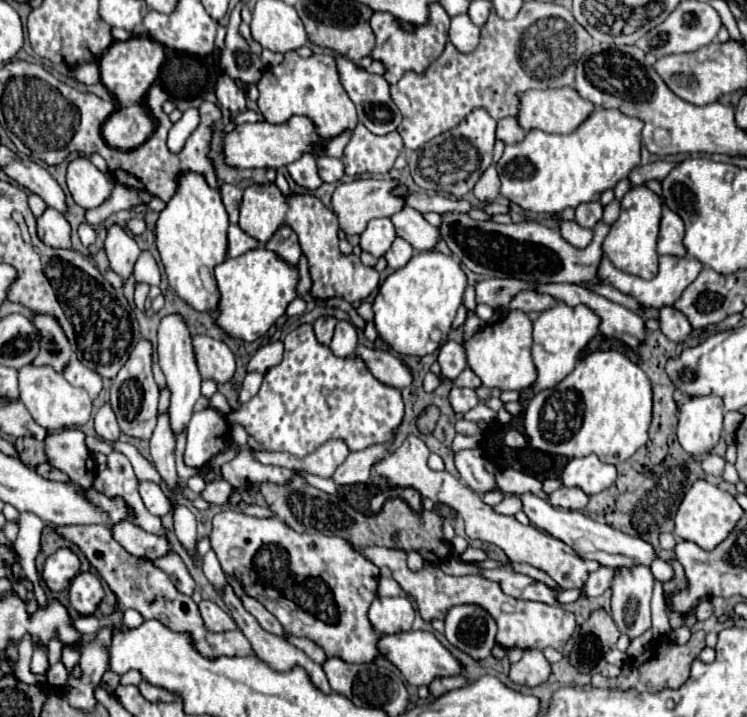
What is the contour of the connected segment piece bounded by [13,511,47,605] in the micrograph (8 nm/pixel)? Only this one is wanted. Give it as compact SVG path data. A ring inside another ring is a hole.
M21 513L19 515L19 535L15 539L15 551L17 551L17 557L21 559L21 567L27 575L27 579L33 583L33 593L35 593L35 599L39 603L45 605L47 601L47 595L41 587L41 581L39 581L39 573L35 569L35 555L39 551L39 537L41 537L41 529L45 527L45 523L35 515L35 513Z

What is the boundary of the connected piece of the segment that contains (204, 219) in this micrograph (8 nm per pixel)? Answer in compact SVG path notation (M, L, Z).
M181 171L175 181L177 191L157 219L157 249L171 289L175 289L177 295L197 311L213 313L219 297L213 267L227 257L227 211L223 207L219 189L209 187L203 175Z

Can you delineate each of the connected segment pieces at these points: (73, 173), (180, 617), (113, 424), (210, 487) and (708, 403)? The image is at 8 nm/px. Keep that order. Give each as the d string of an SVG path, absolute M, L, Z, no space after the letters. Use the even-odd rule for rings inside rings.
M79 157L67 167L67 187L77 205L83 209L95 209L111 197L115 183L87 157Z
M67 525L67 527L53 527L63 539L71 541L79 547L79 551L87 557L91 567L99 573L99 577L109 585L109 589L117 595L117 601L121 607L131 607L143 615L143 619L159 619L161 623L169 625L171 629L185 629L193 633L193 641L197 641L197 649L205 653L207 657L217 657L221 653L225 655L245 655L251 653L249 641L243 637L239 629L227 631L227 633L213 633L203 625L199 607L193 603L191 597L177 591L171 577L153 565L149 559L133 557L121 549L121 545L115 541L113 531L103 525Z
M105 403L103 407L99 407L97 415L95 415L95 431L101 439L107 439L107 441L117 441L121 431L119 431L119 425L117 425L117 417L111 409L109 403Z
M213 479L213 481L209 481L207 483L207 487L203 489L203 493L201 493L201 497L205 499L205 501L209 501L209 503L213 503L213 505L225 505L227 503L227 499L229 499L229 495L231 495L231 485L225 481L225 479Z
M691 397L681 405L681 417L677 427L677 439L681 447L701 457L709 453L723 433L723 405L719 397Z

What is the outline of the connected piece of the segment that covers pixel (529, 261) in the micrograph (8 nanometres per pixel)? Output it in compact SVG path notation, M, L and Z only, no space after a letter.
M445 213L445 221L439 229L441 233L445 233L443 241L449 245L453 255L473 273L485 277L517 277L529 283L601 283L601 243L609 231L609 225L603 221L595 225L595 237L585 249L573 247L561 237L561 233L533 221L497 225L491 221L473 221L465 213Z

